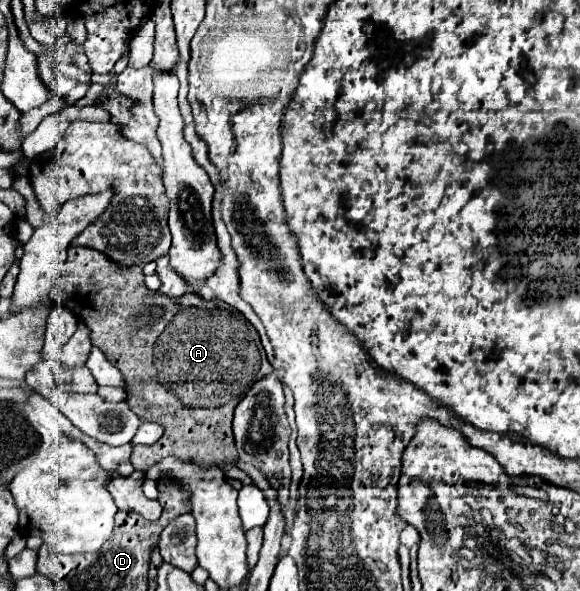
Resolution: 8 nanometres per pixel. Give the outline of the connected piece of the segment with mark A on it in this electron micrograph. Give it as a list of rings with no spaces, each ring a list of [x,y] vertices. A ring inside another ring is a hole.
[[[72,246],[68,250],[68,258],[64,262],[64,270],[60,274],[58,284],[54,286],[54,302],[58,306],[68,306],[78,318],[82,318],[92,330],[92,344],[102,348],[106,358],[122,372],[130,396],[126,398],[132,410],[146,422],[158,422],[164,426],[164,434],[158,442],[145,446],[134,445],[130,462],[137,471],[146,472],[156,462],[162,462],[168,456],[180,458],[185,462],[193,462],[204,466],[220,466],[234,464],[238,460],[234,434],[232,434],[232,418],[236,404],[246,396],[252,382],[272,374],[272,366],[266,360],[266,352],[262,348],[260,336],[256,328],[236,310],[232,310],[226,302],[204,300],[200,294],[186,292],[174,302],[168,298],[164,302],[164,318],[156,322],[156,326],[148,326],[140,334],[132,334],[128,330],[128,318],[136,314],[136,310],[144,310],[150,304],[162,304],[162,294],[152,292],[144,286],[142,266],[120,266],[112,262],[106,254],[100,254],[94,248]]]

